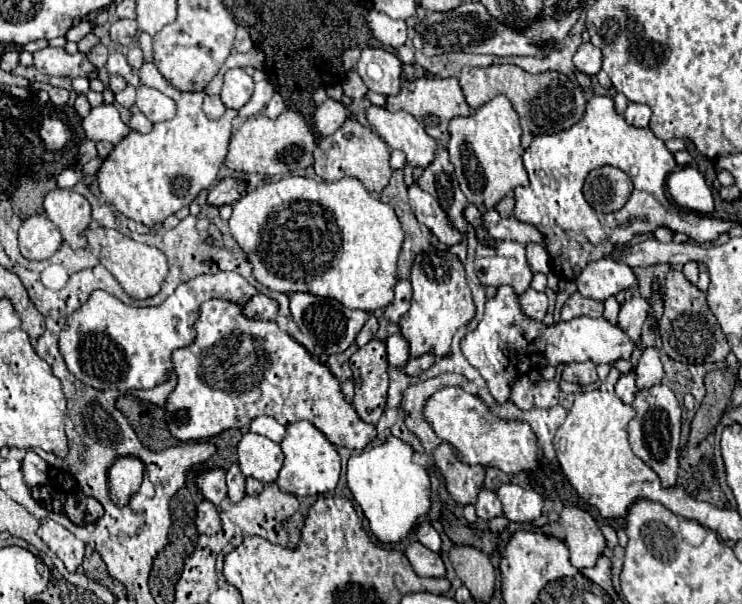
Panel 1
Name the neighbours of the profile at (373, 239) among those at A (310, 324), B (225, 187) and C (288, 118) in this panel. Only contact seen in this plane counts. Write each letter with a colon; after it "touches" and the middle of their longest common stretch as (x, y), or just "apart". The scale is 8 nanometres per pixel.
A: touches (332, 299)
B: touches (238, 199)
C: touches (283, 176)

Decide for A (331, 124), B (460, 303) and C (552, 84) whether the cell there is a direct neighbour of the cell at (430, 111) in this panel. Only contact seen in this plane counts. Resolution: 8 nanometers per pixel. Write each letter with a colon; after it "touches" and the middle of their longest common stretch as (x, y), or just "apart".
A: apart
B: apart
C: touches (464, 94)

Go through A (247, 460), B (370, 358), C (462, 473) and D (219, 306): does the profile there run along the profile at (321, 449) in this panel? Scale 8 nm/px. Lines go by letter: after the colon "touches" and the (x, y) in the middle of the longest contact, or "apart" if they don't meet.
A: touches (282, 461)
B: apart
C: apart
D: touches (316, 429)

